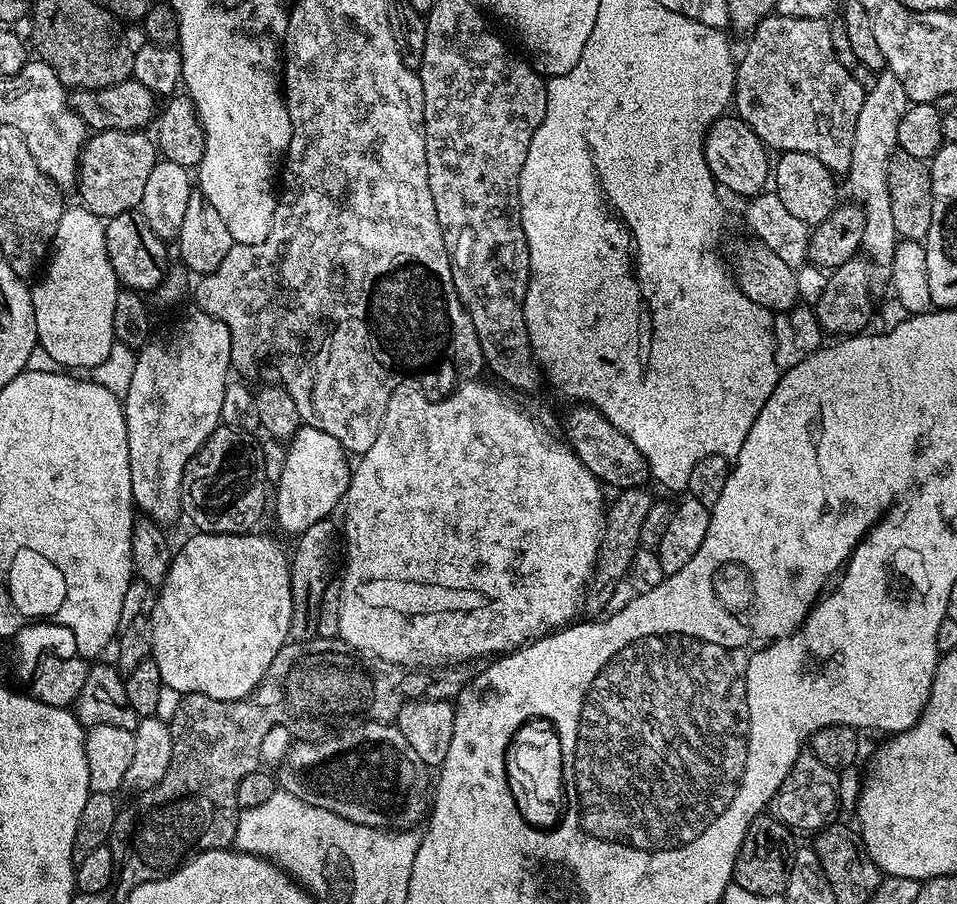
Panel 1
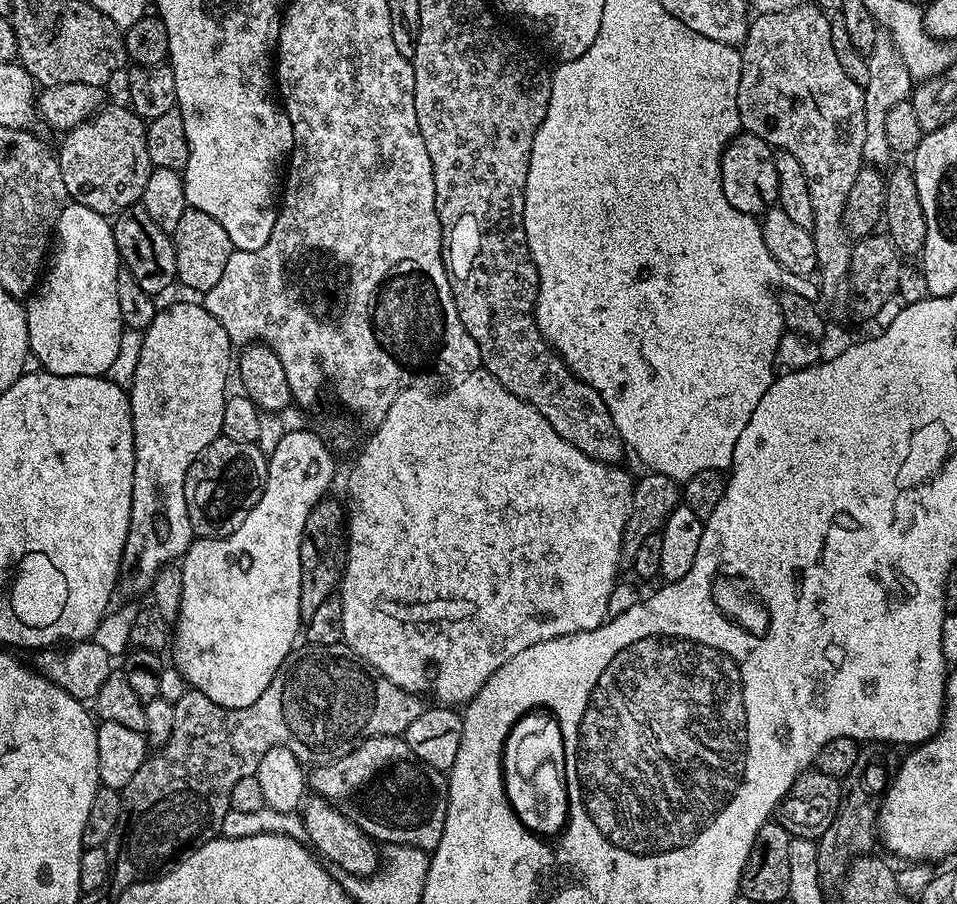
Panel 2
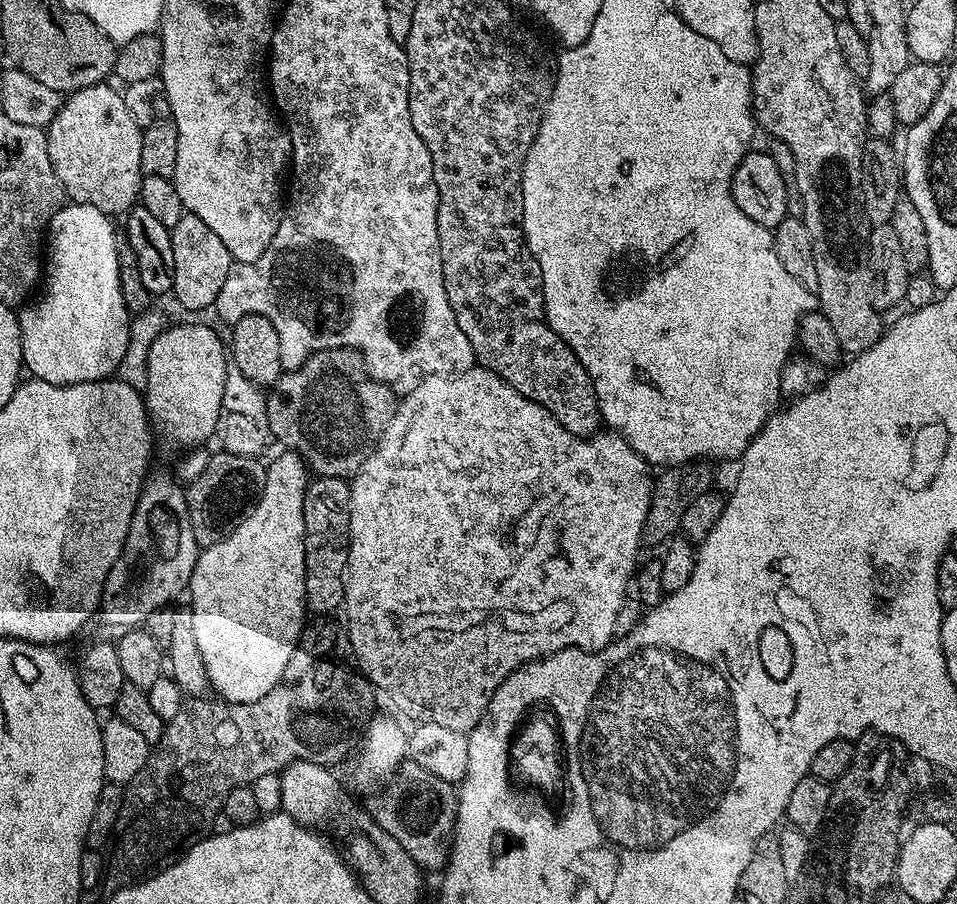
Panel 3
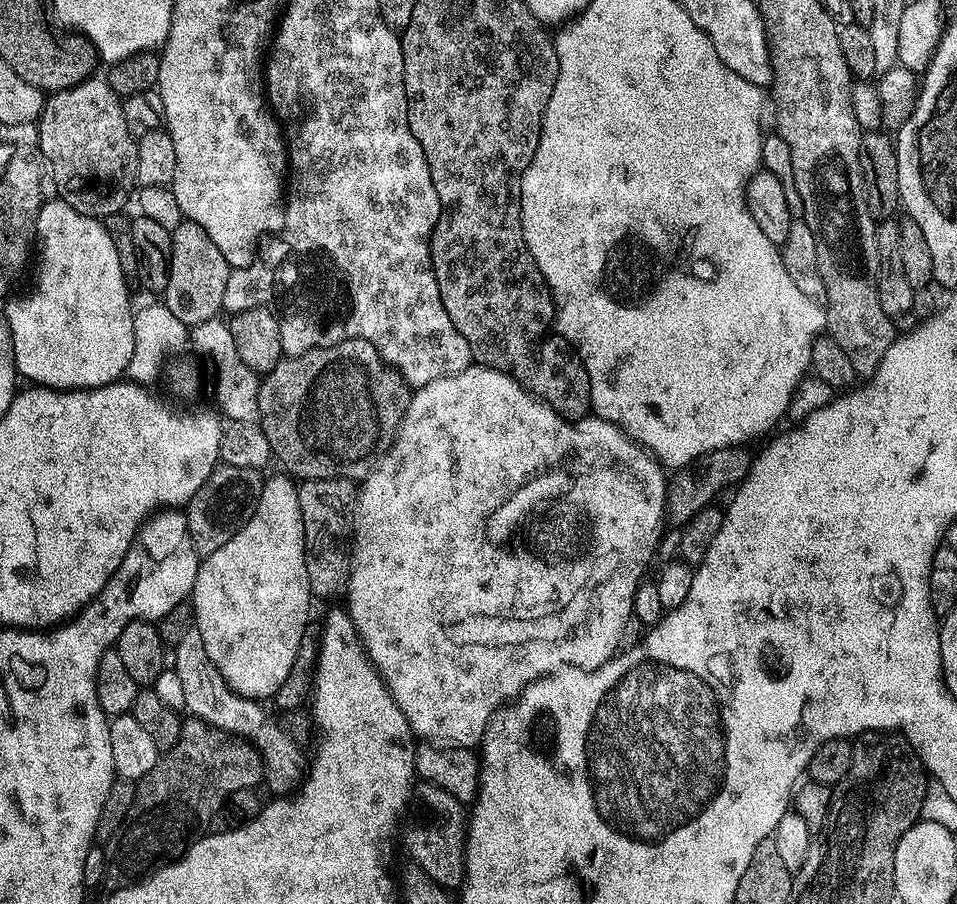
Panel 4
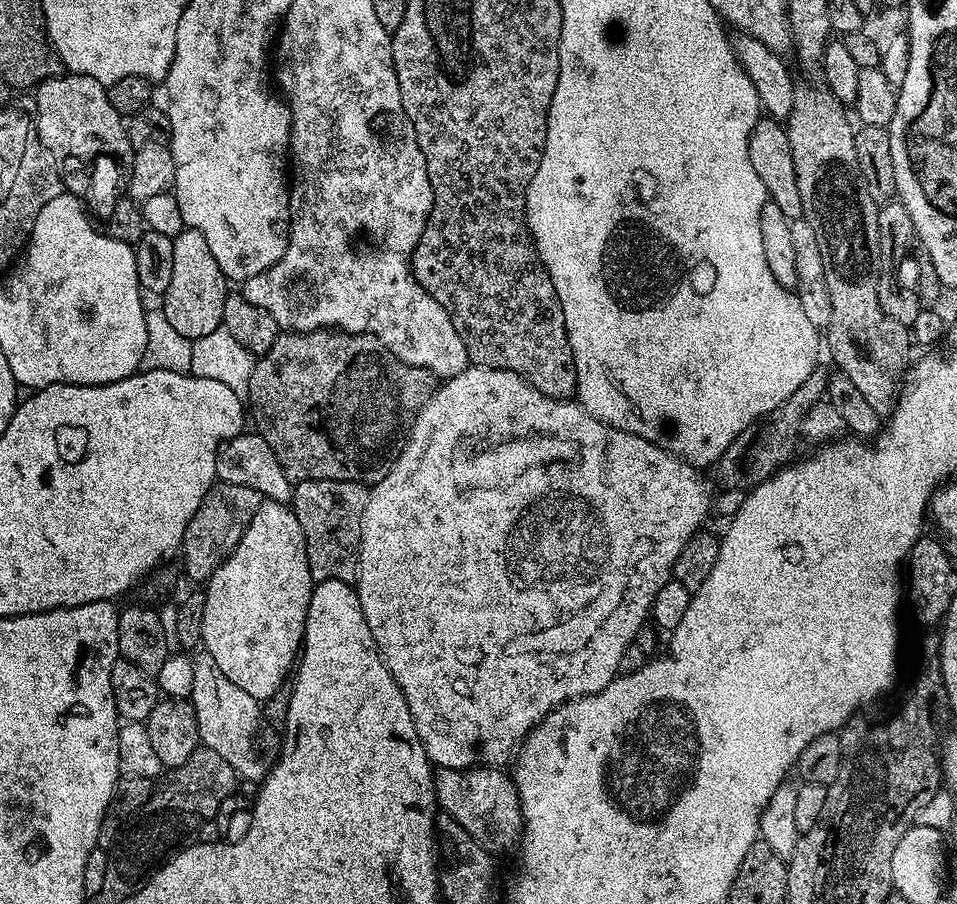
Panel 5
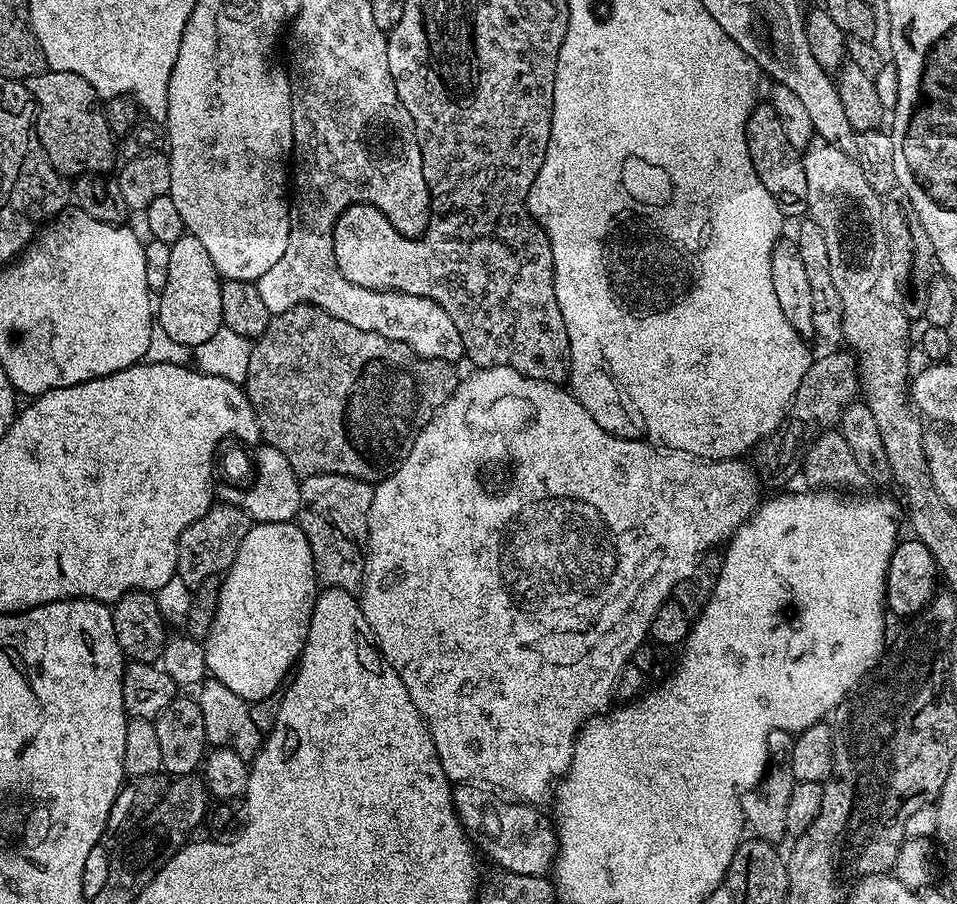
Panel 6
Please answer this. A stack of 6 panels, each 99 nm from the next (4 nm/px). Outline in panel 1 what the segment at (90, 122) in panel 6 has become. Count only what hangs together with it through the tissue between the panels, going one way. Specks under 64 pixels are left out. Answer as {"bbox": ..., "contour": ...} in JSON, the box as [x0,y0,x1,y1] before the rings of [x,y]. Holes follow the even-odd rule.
{"bbox":[79,131,157,218],"contour":[[[147,131],[92,132],[80,151],[79,203],[101,218],[137,211],[142,202],[142,193],[146,191],[146,181],[150,179],[150,170],[154,170],[157,159],[155,139]]]}

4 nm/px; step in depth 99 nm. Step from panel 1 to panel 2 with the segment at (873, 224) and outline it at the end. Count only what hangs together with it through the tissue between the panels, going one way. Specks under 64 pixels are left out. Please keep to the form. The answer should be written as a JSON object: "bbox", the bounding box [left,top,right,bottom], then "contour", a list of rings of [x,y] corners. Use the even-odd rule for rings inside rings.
{"bbox":[862,35,914,166],"contour":[[[877,35],[872,49],[867,52],[868,69],[870,78],[863,84],[864,113],[866,114],[866,138],[862,141],[862,154],[864,163],[868,166],[883,166],[888,159],[894,156],[890,142],[886,140],[886,117],[890,110],[898,106],[898,102],[911,97],[914,81],[910,70],[906,70],[906,62],[902,62],[902,54],[894,46],[888,35]]]}

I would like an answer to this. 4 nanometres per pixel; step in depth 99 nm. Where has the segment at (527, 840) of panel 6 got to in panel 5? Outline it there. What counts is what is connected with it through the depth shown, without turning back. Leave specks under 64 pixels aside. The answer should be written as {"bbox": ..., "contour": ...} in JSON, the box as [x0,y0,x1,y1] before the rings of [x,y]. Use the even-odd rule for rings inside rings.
{"bbox":[434,766,524,854],"contour":[[[477,766],[475,768],[441,768],[434,772],[434,790],[439,811],[445,816],[454,818],[466,834],[470,834],[486,852],[501,854],[507,848],[515,849],[520,843],[524,831],[524,819],[520,809],[520,795],[516,789],[513,777],[508,776],[496,766]]]}

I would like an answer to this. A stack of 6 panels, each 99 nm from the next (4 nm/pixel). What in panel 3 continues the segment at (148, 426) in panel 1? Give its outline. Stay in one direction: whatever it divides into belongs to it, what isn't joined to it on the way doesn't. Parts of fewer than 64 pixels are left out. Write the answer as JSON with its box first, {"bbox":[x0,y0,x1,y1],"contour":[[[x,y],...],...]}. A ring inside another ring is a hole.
{"bbox":[100,324,230,626],"contour":[[[176,324],[173,326],[165,327],[163,332],[160,332],[153,340],[153,344],[150,346],[148,365],[146,366],[146,382],[142,389],[142,395],[144,398],[144,406],[148,410],[149,421],[155,430],[155,433],[164,438],[168,444],[174,444],[176,446],[184,446],[186,450],[195,449],[203,440],[211,441],[216,431],[216,423],[220,417],[221,412],[224,411],[224,403],[222,402],[222,386],[226,382],[226,374],[230,367],[230,356],[226,351],[226,344],[220,341],[220,336],[212,328],[207,328],[204,324]],[[149,475],[140,490],[122,554],[114,562],[100,595],[105,622],[140,626],[154,611],[167,609],[171,600],[191,585],[197,555],[185,489],[168,476]]]}

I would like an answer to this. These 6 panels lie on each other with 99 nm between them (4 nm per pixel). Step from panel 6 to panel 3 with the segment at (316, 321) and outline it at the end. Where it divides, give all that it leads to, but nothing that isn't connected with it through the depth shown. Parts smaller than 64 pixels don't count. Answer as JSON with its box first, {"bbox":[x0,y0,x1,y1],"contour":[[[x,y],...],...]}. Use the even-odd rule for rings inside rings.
{"bbox":[266,348,398,478],"contour":[[[331,348],[325,352],[315,352],[315,354],[306,361],[305,364],[296,368],[292,372],[284,372],[277,384],[272,385],[267,393],[268,405],[266,406],[266,418],[268,419],[267,431],[283,446],[287,451],[296,452],[302,457],[305,464],[316,476],[343,476],[351,478],[356,475],[356,471],[370,458],[370,454],[378,446],[390,418],[396,412],[398,397],[391,388],[388,388],[382,382],[378,382],[368,372],[368,367],[364,365],[364,356],[354,348]]]}

